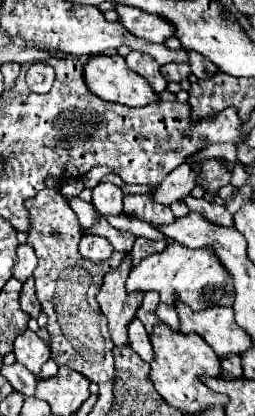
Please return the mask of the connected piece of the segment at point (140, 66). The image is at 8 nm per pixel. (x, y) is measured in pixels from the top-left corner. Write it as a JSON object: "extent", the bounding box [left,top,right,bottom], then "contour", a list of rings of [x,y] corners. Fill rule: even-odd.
{"extent":[126,51,168,93],"contour":[[[130,51],[130,53],[126,55],[126,65],[128,65],[134,73],[142,75],[156,93],[166,89],[168,83],[166,83],[166,79],[160,75],[160,65],[158,65],[154,59],[150,59],[150,55],[144,55],[144,53],[140,53],[140,51]]]}

